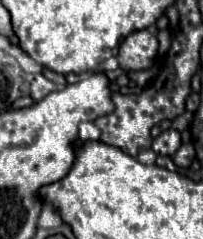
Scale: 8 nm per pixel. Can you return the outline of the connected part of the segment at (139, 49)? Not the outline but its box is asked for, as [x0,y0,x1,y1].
[118,29,158,71]

